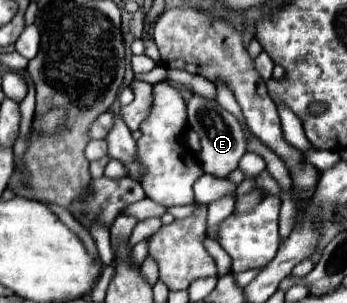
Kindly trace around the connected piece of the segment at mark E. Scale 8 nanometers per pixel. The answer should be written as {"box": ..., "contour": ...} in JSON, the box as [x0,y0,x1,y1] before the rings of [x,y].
{"box":[187,94,245,178],"contour":[[[193,94],[187,102],[187,122],[189,128],[195,130],[201,138],[201,154],[199,154],[199,164],[205,174],[217,176],[217,178],[227,178],[229,172],[237,168],[239,158],[245,154],[245,136],[243,130],[237,122],[237,118],[223,110],[217,100]]]}

